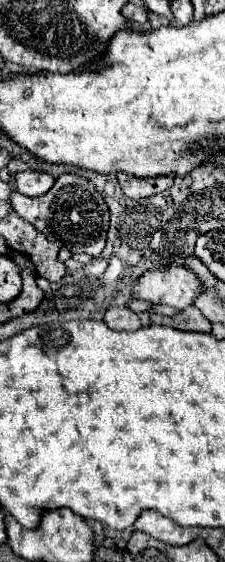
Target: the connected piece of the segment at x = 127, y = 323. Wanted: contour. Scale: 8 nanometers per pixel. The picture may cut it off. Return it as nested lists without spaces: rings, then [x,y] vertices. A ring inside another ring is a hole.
[[[117,306],[105,312],[103,322],[111,328],[111,330],[139,330],[141,328],[141,320],[139,316],[125,308],[125,306]]]

